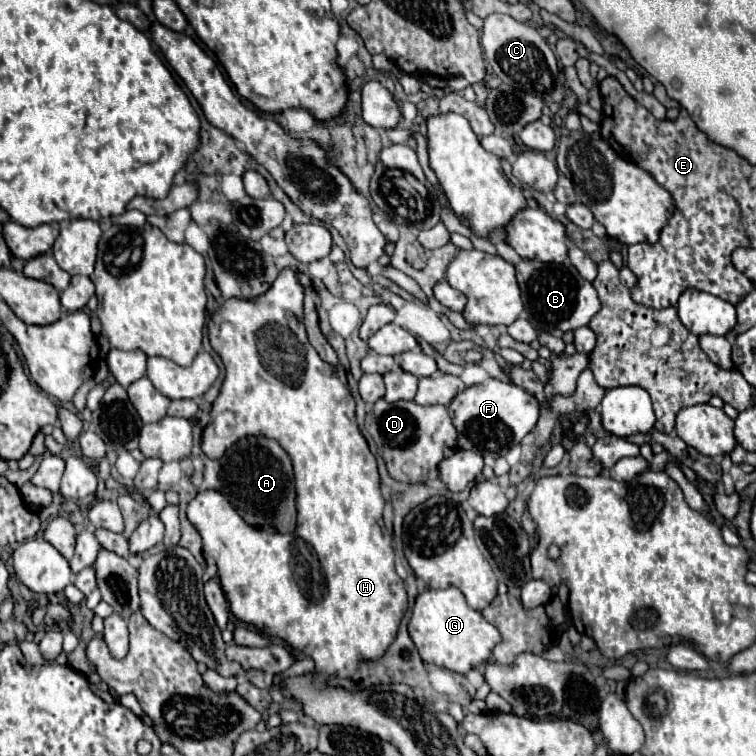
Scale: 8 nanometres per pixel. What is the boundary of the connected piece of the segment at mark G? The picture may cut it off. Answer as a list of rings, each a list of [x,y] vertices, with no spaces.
[[[449,586],[445,590],[427,588],[415,600],[413,614],[409,620],[409,636],[415,642],[423,662],[449,668],[453,672],[465,674],[467,670],[479,666],[491,656],[493,646],[501,640],[499,630],[489,624],[481,612],[473,610],[459,588]]]

